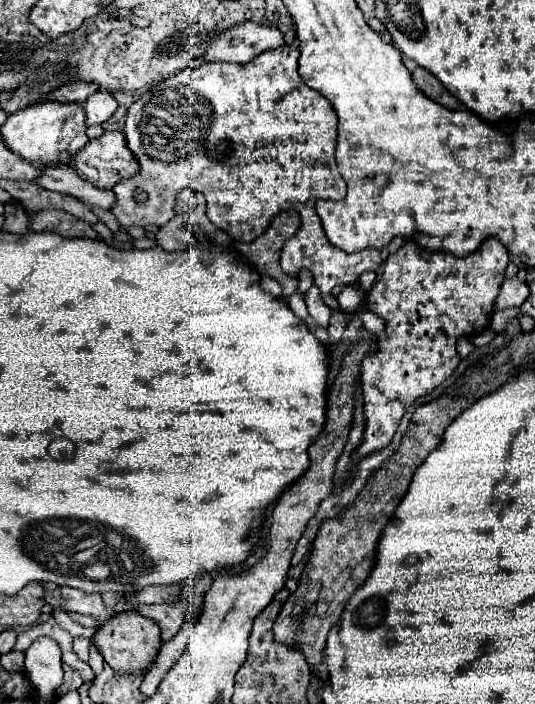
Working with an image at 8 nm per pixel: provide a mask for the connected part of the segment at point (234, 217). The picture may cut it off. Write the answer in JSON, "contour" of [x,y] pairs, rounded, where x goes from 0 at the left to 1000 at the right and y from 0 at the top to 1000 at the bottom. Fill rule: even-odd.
{"contour":[[[531,64],[531,67],[520,67],[520,70],[505,70],[505,72],[493,72],[486,75],[482,81],[475,81],[467,89],[460,92],[441,92],[441,89],[389,89],[389,92],[378,92],[378,95],[366,95],[366,98],[344,98],[336,104],[329,104],[325,109],[318,112],[307,112],[303,118],[295,118],[292,124],[284,124],[280,129],[265,132],[258,143],[250,143],[250,149],[239,155],[239,163],[236,163],[236,175],[232,175],[232,192],[236,192],[236,206],[239,212],[250,217],[250,223],[258,226],[262,232],[262,246],[254,251],[243,251],[236,257],[224,257],[209,271],[217,277],[217,291],[206,297],[213,303],[213,308],[221,311],[221,317],[228,322],[243,322],[243,320],[262,320],[262,322],[273,322],[273,320],[292,320],[292,322],[303,322],[310,320],[321,308],[325,308],[325,288],[329,288],[329,277],[333,271],[340,268],[359,268],[366,274],[378,274],[385,280],[385,308],[415,328],[422,328],[434,339],[449,342],[449,345],[467,345],[475,342],[479,337],[486,337],[497,322],[505,320],[508,308],[520,305],[520,300],[531,300],[531,297],[550,297],[557,300],[561,305],[561,325],[557,331],[535,342],[523,366],[523,376],[531,382],[531,388],[542,388],[542,393],[553,393],[553,388],[561,382],[579,382],[583,391],[587,391],[587,405],[598,411],[602,416],[602,425],[606,430],[621,439],[624,445],[624,453],[617,459],[621,467],[636,467],[643,470],[647,462],[650,462],[650,447],[632,439],[632,430],[624,428],[624,422],[617,419],[621,411],[628,405],[662,405],[669,399],[669,391],[677,391],[680,385],[707,385],[714,368],[710,368],[710,357],[707,354],[677,354],[677,357],[665,357],[665,359],[643,359],[636,357],[632,351],[624,351],[609,334],[606,334],[606,325],[602,325],[602,317],[598,317],[598,308],[591,305],[591,286],[594,283],[639,283],[647,277],[647,260],[639,254],[639,249],[632,246],[632,237],[626,227],[626,212],[630,203],[630,178],[632,166],[628,161],[621,158],[621,149],[613,143],[606,143],[606,138],[583,126],[576,126],[564,115],[564,109],[557,107],[557,70],[553,67],[542,67],[542,64]],[[254,268],[265,268],[277,283],[269,291],[254,291],[254,283],[250,283],[250,271]]]}

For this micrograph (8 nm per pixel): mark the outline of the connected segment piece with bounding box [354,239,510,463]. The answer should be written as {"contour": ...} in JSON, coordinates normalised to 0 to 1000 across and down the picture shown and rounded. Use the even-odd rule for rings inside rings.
{"contour":[[[759,339],[755,348],[733,359],[714,382],[710,396],[688,416],[688,436],[721,456],[721,467],[703,476],[710,499],[680,507],[677,513],[677,555],[680,555],[680,589],[684,612],[677,632],[662,643],[669,658],[680,646],[721,635],[733,626],[733,618],[759,584],[778,564],[804,558],[830,538],[837,538],[860,516],[852,501],[852,484],[864,476],[886,476],[916,462],[916,447],[923,439],[923,425],[935,413],[942,396],[942,382],[950,376],[950,354],[931,339],[908,339],[890,359],[879,359],[867,368],[856,368],[841,359],[804,359],[778,351],[770,339]]]}

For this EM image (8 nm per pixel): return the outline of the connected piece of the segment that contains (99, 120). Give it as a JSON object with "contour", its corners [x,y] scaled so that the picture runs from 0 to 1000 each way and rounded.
{"contour":[[[176,132],[157,143],[157,158],[161,158],[161,179],[191,178],[202,172],[213,158],[221,155],[221,143],[213,141],[209,132]]]}

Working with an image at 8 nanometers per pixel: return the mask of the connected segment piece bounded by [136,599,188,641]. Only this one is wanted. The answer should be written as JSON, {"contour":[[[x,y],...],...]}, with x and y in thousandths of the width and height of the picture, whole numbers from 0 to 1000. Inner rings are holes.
{"contour":[[[340,851],[329,859],[258,859],[254,865],[262,874],[269,874],[269,876],[277,876],[299,888],[303,911],[318,911],[344,888],[351,854]]]}

